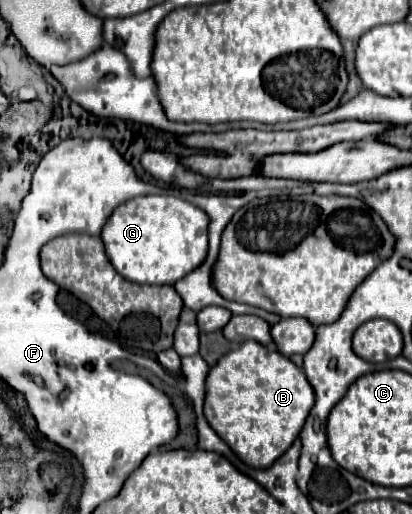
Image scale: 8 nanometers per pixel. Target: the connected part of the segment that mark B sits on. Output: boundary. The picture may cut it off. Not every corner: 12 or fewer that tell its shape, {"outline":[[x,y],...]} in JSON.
{"outline":[[254,341],[206,377],[208,425],[270,467],[312,403],[306,375]]}

